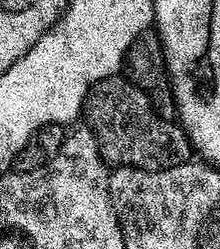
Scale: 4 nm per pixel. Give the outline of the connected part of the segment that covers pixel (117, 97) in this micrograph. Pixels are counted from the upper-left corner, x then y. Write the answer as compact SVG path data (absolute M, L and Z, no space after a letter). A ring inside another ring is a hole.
M125 76L103 78L91 87L83 102L81 115L86 129L93 132L99 154L112 167L136 166L139 170L164 170L188 161L190 143L183 128L174 121L165 121L152 108L149 94Z

